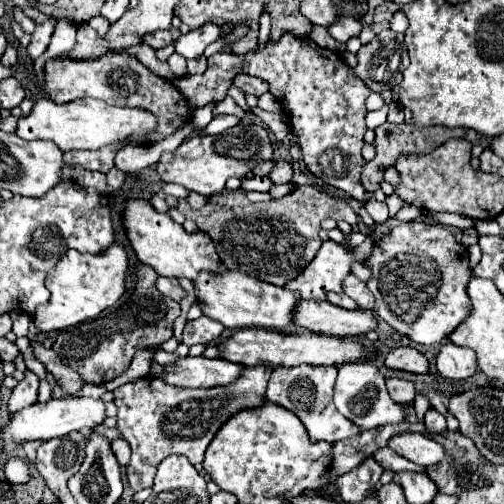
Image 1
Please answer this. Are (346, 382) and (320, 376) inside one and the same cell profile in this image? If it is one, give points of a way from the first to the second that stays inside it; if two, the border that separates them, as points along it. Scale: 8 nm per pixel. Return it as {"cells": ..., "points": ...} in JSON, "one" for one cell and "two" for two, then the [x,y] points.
{"cells":"two","points":[[337,368],[337,380],[335,381],[333,395],[335,407],[351,423],[360,427],[360,430]]}

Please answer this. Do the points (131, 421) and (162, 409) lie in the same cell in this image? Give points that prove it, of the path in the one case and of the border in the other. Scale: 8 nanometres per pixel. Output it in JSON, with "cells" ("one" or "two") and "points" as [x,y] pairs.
{"cells":"one","points":[[133,416],[153,419]]}

